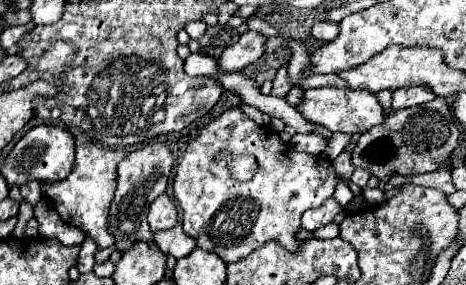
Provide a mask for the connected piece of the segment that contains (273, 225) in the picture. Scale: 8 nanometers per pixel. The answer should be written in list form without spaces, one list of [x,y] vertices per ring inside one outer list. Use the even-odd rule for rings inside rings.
[[[237,105],[215,117],[189,143],[177,167],[177,175],[173,177],[173,193],[183,209],[183,229],[189,237],[195,239],[197,247],[217,253],[225,263],[235,263],[237,259],[247,257],[251,251],[271,239],[277,241],[281,247],[289,249],[291,253],[297,253],[297,249],[301,249],[301,241],[297,241],[297,233],[301,229],[301,215],[307,209],[319,207],[325,199],[329,199],[335,193],[339,181],[341,177],[335,173],[329,159],[319,155],[297,153],[291,145],[281,143],[279,135],[273,129],[261,127],[251,121],[243,113],[241,105]],[[241,153],[251,153],[259,163],[259,171],[247,183],[231,179],[231,173],[227,169],[227,163]]]

